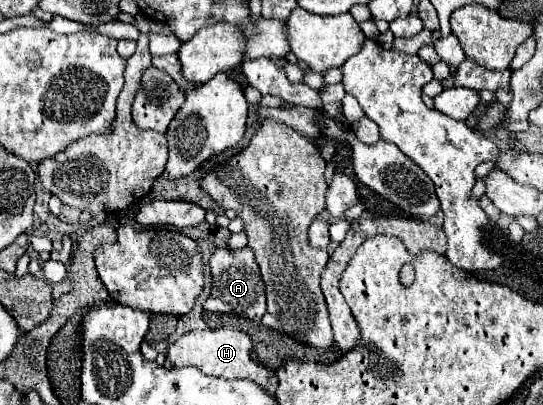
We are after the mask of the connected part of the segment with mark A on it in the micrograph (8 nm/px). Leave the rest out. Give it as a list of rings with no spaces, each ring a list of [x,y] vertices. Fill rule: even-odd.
[[[215,248],[215,252],[209,258],[209,264],[213,274],[213,284],[209,298],[203,302],[203,310],[237,314],[259,322],[265,312],[265,292],[263,292],[263,280],[259,276],[259,266],[253,260],[251,248],[241,248],[241,250]]]

